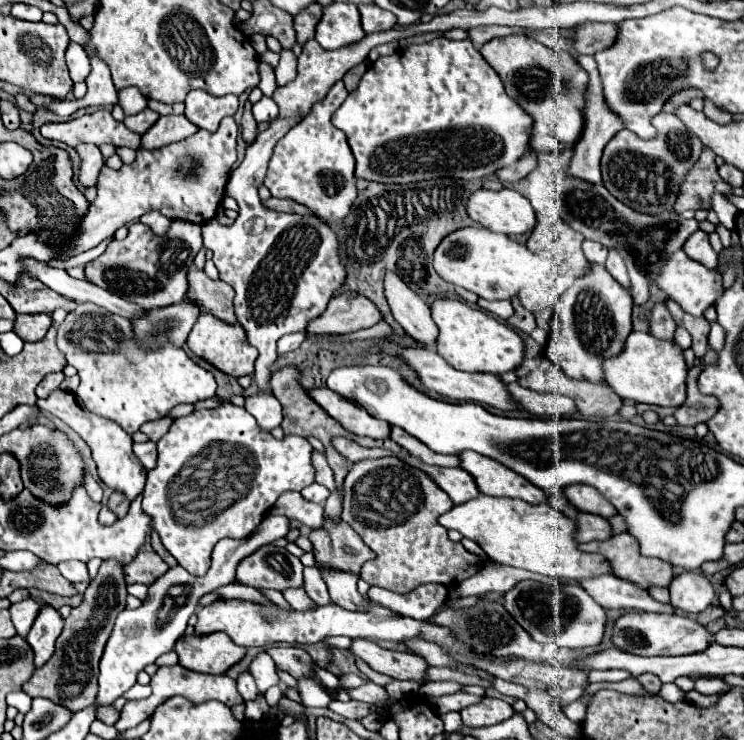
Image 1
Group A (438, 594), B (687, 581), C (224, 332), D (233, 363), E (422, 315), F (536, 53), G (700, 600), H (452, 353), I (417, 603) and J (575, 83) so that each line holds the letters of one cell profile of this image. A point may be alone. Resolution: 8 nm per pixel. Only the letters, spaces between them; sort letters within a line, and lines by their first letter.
A I
B G
C D
E
F J
H

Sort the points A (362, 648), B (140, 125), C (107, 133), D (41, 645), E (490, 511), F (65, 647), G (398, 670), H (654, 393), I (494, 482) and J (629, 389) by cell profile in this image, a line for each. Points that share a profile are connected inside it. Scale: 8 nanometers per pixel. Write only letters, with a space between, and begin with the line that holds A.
A G
B
C
D
E
F
H J
I

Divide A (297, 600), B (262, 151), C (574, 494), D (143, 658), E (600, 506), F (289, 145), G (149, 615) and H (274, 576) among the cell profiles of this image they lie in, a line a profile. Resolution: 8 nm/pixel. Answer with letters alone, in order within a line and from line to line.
A
B
C E
D G
F
H

